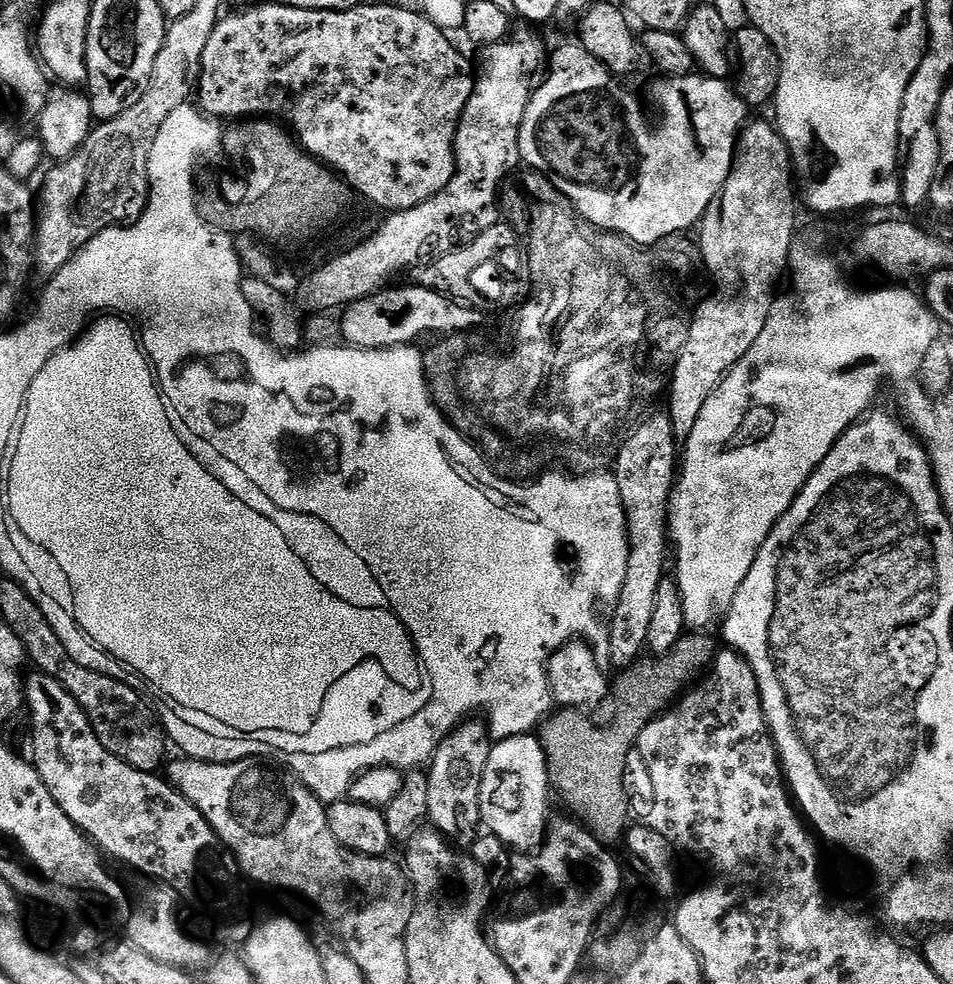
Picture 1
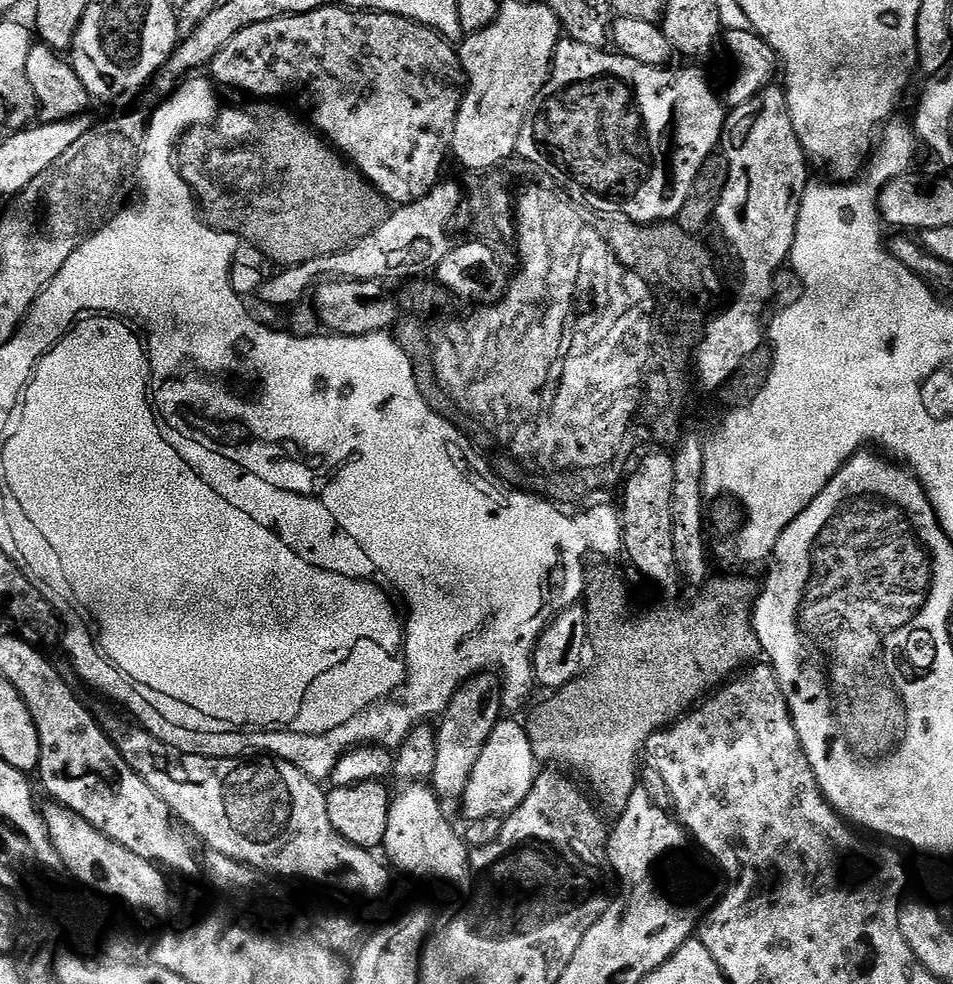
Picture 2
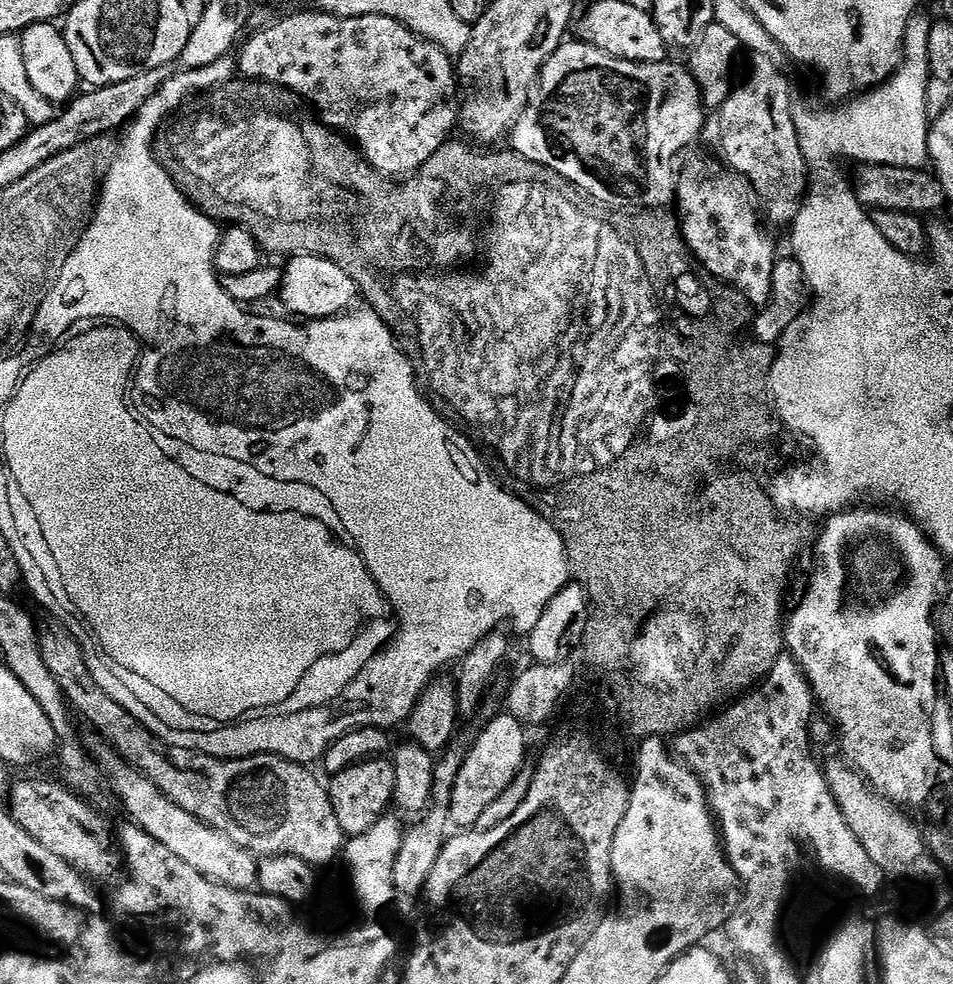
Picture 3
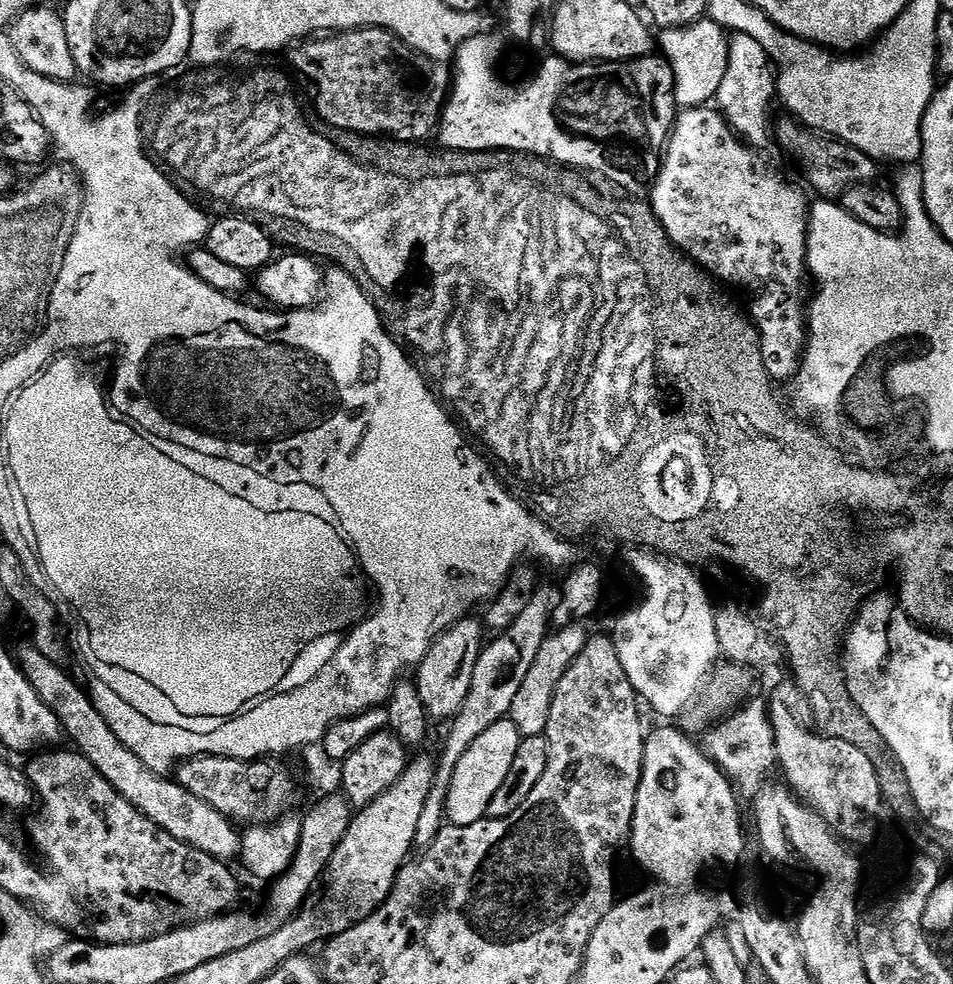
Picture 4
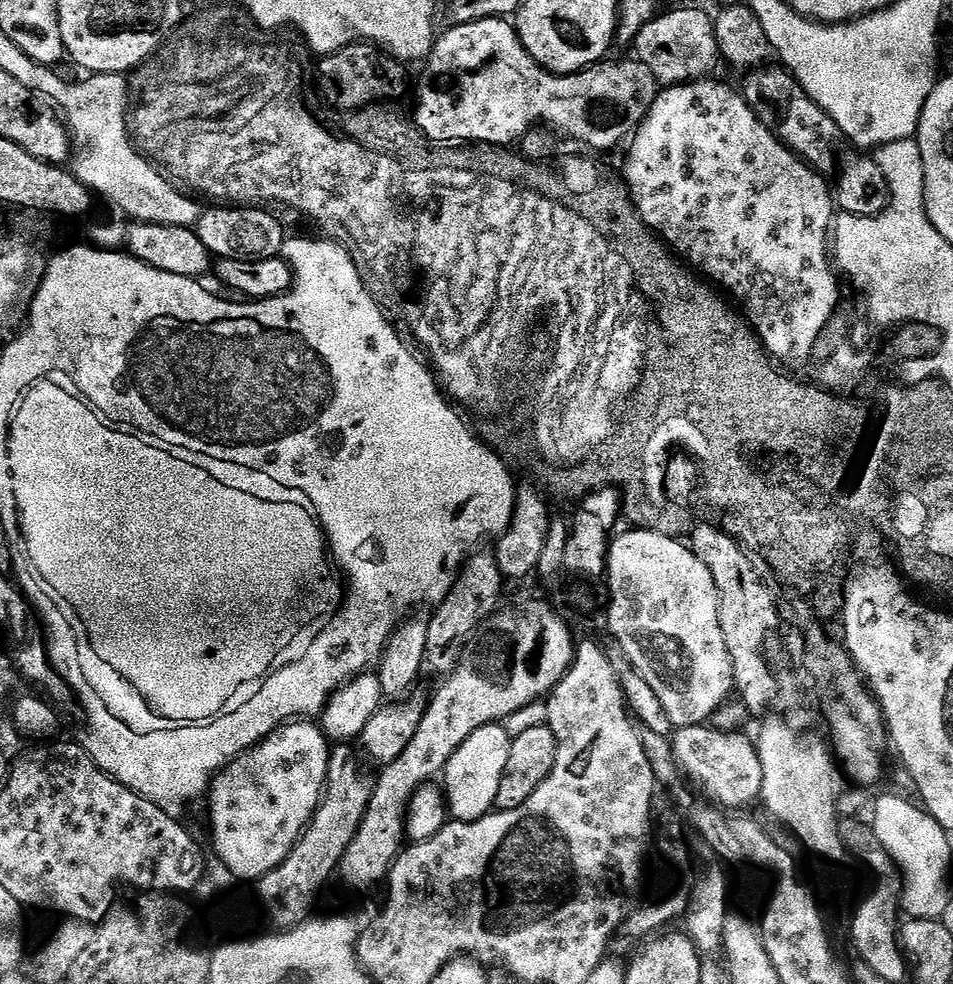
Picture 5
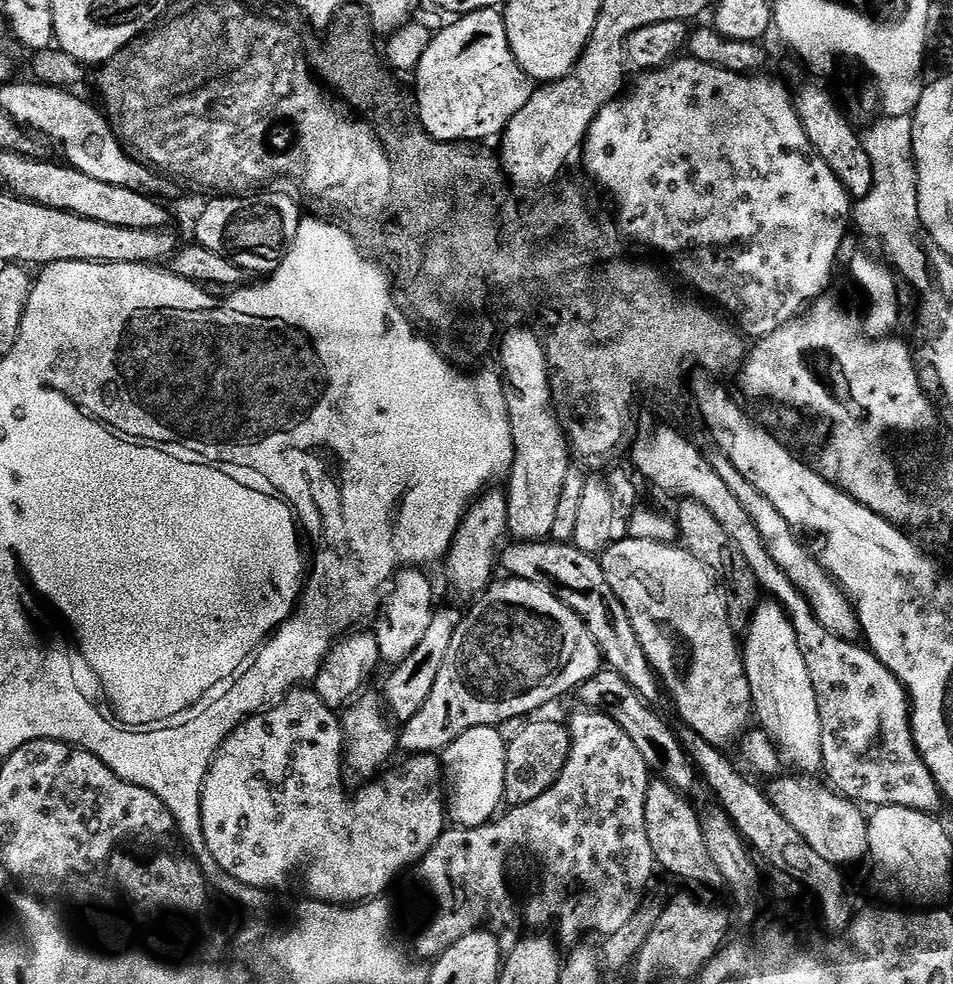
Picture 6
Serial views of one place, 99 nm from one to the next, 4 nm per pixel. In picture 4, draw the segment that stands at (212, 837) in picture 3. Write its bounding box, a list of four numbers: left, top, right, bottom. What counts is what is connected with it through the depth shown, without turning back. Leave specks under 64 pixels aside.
[14,642,241,862]

